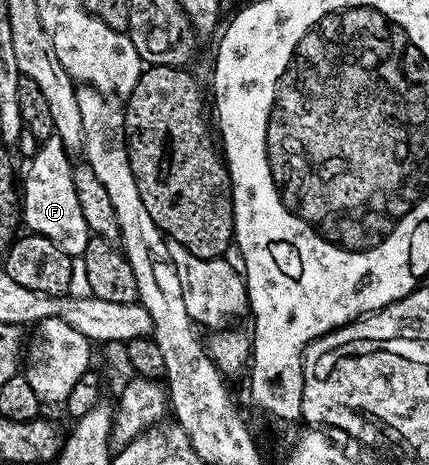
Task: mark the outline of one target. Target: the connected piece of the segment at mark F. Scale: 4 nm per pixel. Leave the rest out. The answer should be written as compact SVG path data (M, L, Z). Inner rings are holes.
M53 135L39 142L36 154L30 159L28 174L22 177L22 225L28 233L37 233L50 243L62 247L73 259L83 258L90 230L74 191L73 158L65 149L62 139Z

